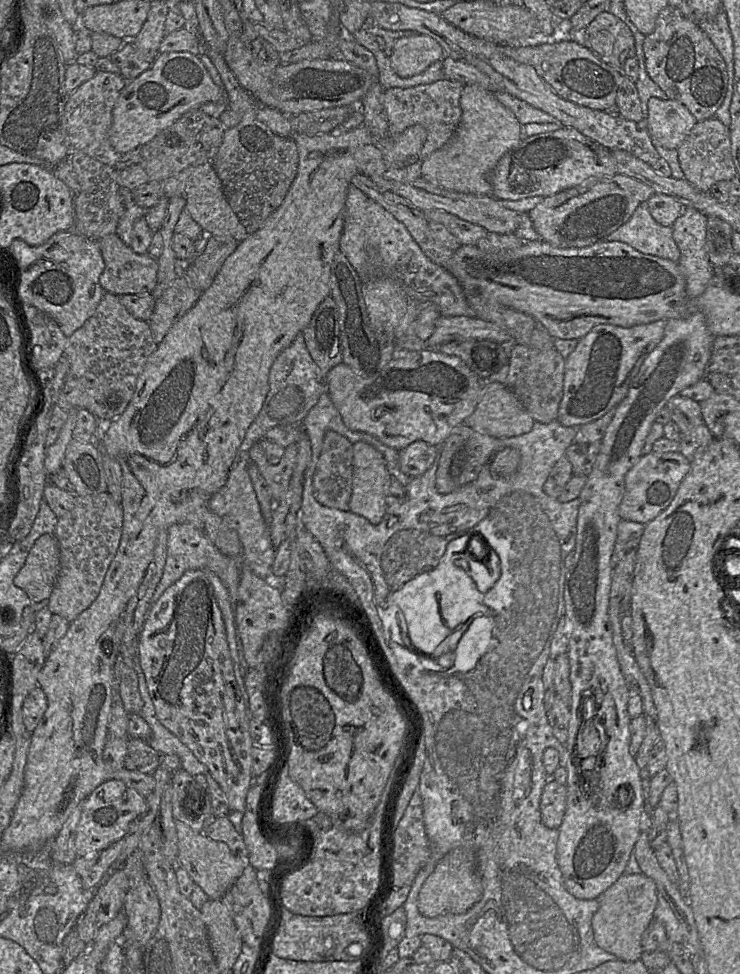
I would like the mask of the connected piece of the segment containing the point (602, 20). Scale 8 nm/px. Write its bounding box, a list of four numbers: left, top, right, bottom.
[583,10,639,82]

